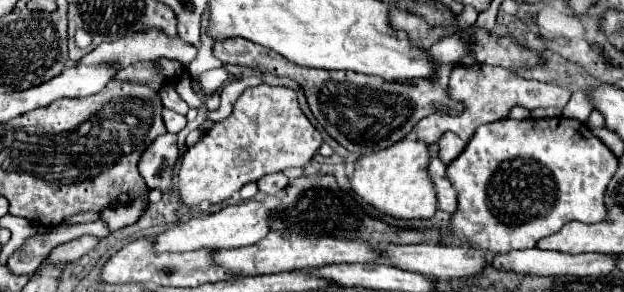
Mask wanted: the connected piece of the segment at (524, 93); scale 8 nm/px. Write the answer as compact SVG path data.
M482 63L474 65L474 67L456 65L452 69L448 85L450 85L450 89L448 89L450 99L456 99L464 105L462 115L460 117L426 117L426 119L422 119L412 131L418 141L436 143L440 139L440 135L446 131L452 131L452 133L460 135L464 141L468 141L480 125L508 117L508 111L512 105L522 105L526 109L556 107L562 111L572 95L568 89L562 89L562 87L556 87L550 83L530 81L530 79L524 79L504 67L492 67L492 65L482 65Z

